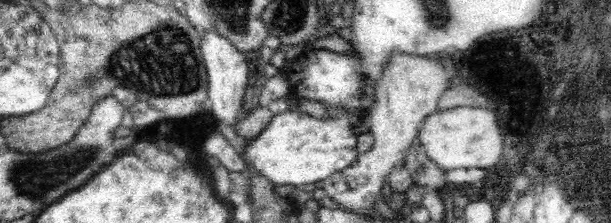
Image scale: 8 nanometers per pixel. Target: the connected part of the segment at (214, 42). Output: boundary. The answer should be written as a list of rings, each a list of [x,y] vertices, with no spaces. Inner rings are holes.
[[[208,30],[202,35],[202,56],[206,62],[208,75],[207,98],[212,100],[211,112],[218,121],[226,122],[227,125],[239,124],[244,119],[244,92],[248,88],[248,62],[243,52],[240,52],[228,39],[217,34],[215,30]]]

